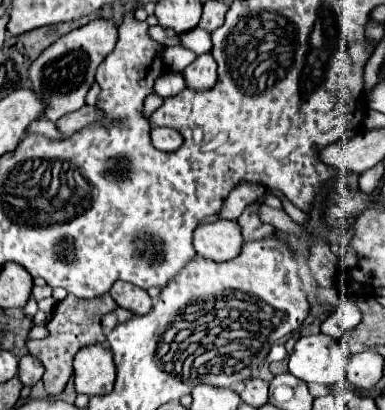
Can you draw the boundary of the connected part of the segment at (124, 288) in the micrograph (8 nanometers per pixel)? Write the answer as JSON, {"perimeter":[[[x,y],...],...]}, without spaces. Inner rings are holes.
{"perimeter":[[[115,282],[109,290],[117,306],[131,310],[133,314],[147,314],[151,310],[151,298],[145,290],[129,284],[129,282]]]}

